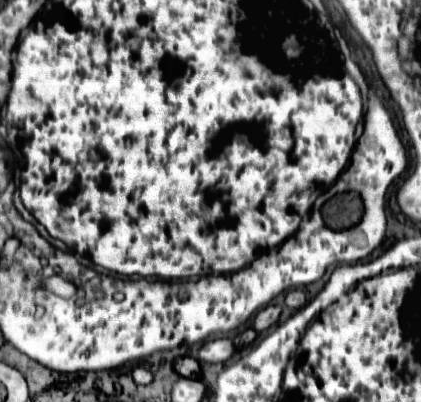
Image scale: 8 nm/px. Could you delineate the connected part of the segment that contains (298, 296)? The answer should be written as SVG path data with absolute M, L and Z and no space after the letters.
M298 288L298 290L290 290L290 292L286 294L286 306L288 306L288 308L292 308L292 310L300 310L304 304L306 304L306 294L304 294L302 288Z

